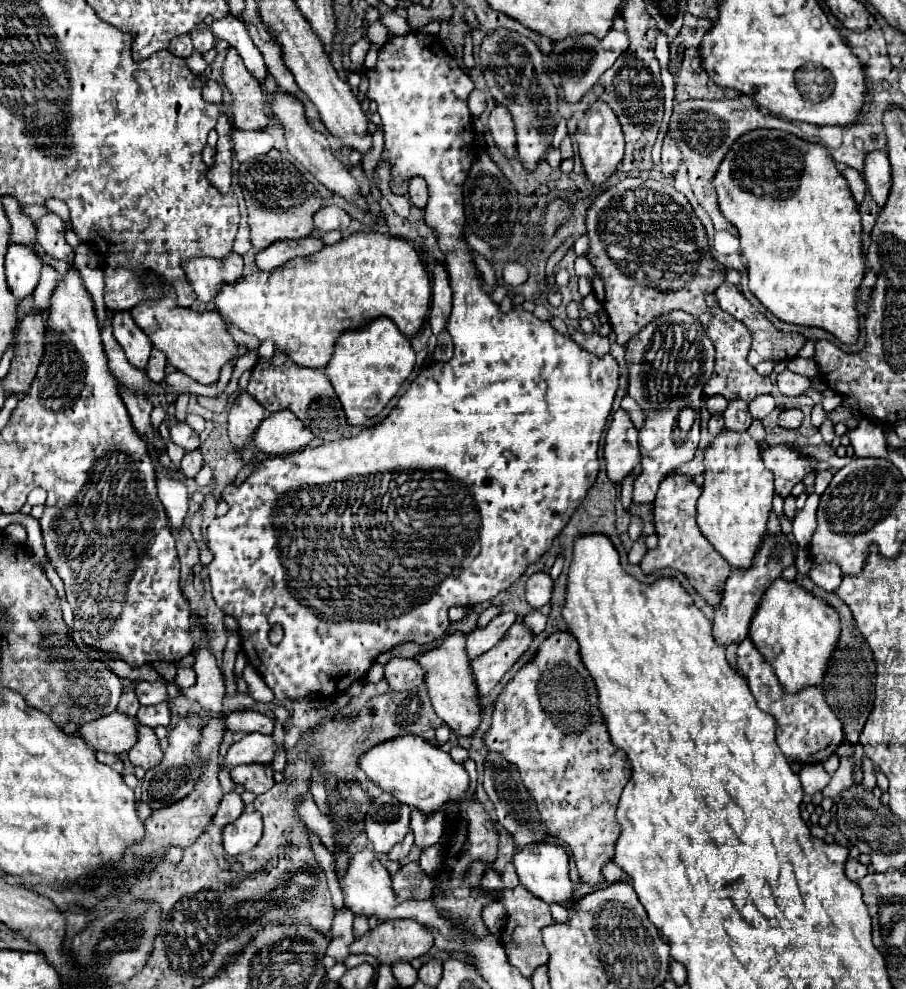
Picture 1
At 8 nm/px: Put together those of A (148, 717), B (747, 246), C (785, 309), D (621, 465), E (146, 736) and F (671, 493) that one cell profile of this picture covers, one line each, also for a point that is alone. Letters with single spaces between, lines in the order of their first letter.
A
B C
D
E
F

